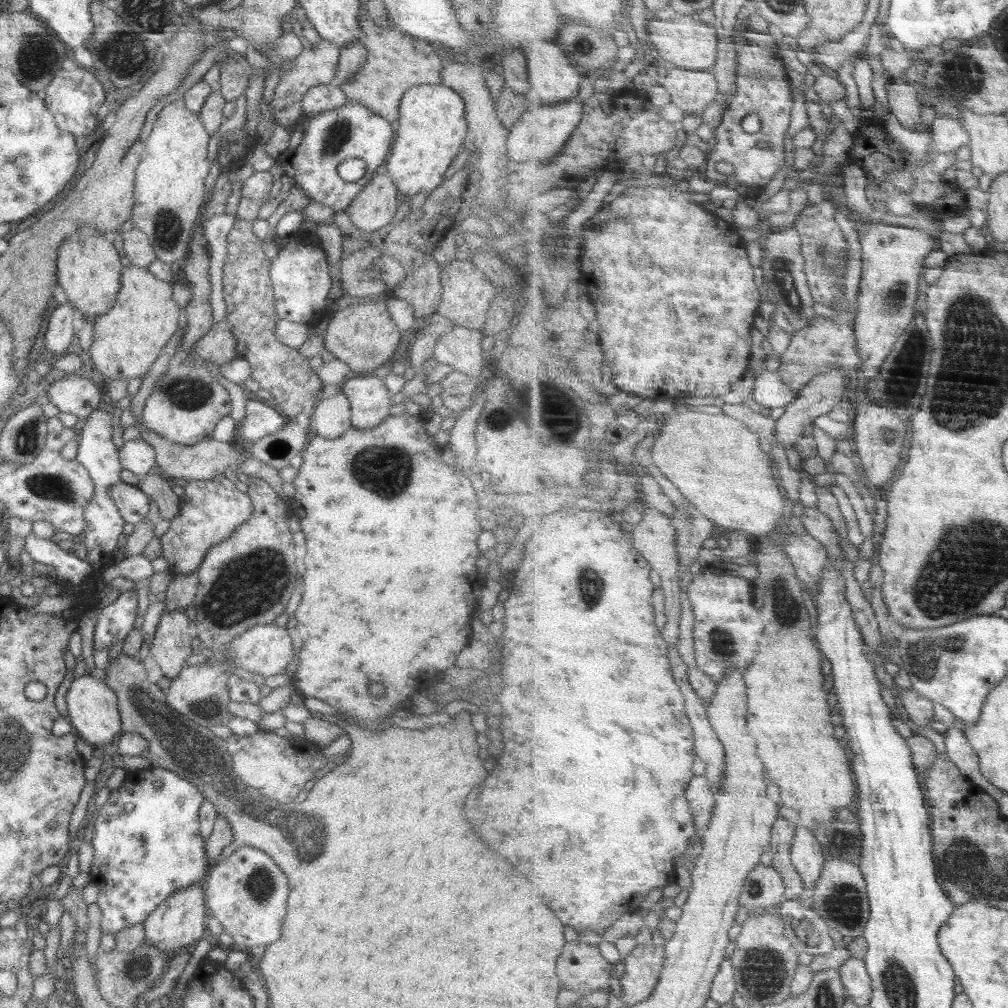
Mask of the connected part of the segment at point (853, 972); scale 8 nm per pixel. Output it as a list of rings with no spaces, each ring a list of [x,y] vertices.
[[[851,956],[839,968],[850,995],[860,1006],[871,1006],[874,981],[865,959]]]

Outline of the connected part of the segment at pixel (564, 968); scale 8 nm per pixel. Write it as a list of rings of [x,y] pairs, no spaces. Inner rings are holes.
[[[568,942],[568,950],[560,956],[559,979],[577,993],[594,994],[598,990],[610,990],[612,986],[612,962],[602,956],[595,944]]]

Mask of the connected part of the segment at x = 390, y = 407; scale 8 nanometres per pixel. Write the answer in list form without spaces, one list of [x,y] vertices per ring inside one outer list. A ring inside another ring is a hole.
[[[379,372],[348,379],[341,387],[350,401],[351,425],[357,429],[374,428],[396,410]]]

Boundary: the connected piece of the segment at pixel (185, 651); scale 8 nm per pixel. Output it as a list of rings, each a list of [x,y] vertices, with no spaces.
[[[183,610],[162,611],[155,638],[151,641],[149,656],[152,663],[158,664],[163,676],[174,679],[186,664],[193,659],[188,626],[188,617]]]

